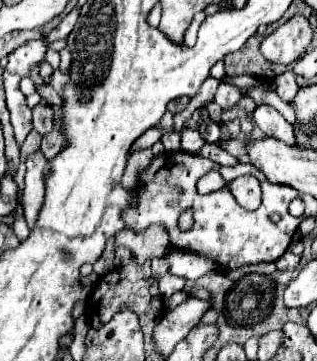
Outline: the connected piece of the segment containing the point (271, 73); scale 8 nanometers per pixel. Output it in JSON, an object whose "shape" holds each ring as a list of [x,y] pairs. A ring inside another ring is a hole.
{"shape":[[[255,33],[246,41],[246,45],[240,51],[226,55],[224,57],[226,75],[232,75],[232,77],[254,75],[254,77],[274,79],[278,73],[282,73],[280,69],[292,69],[292,65],[290,67],[276,67],[274,63],[270,63],[262,56],[259,47],[264,37],[264,35]],[[238,61],[242,61],[242,65],[238,65]]]}

